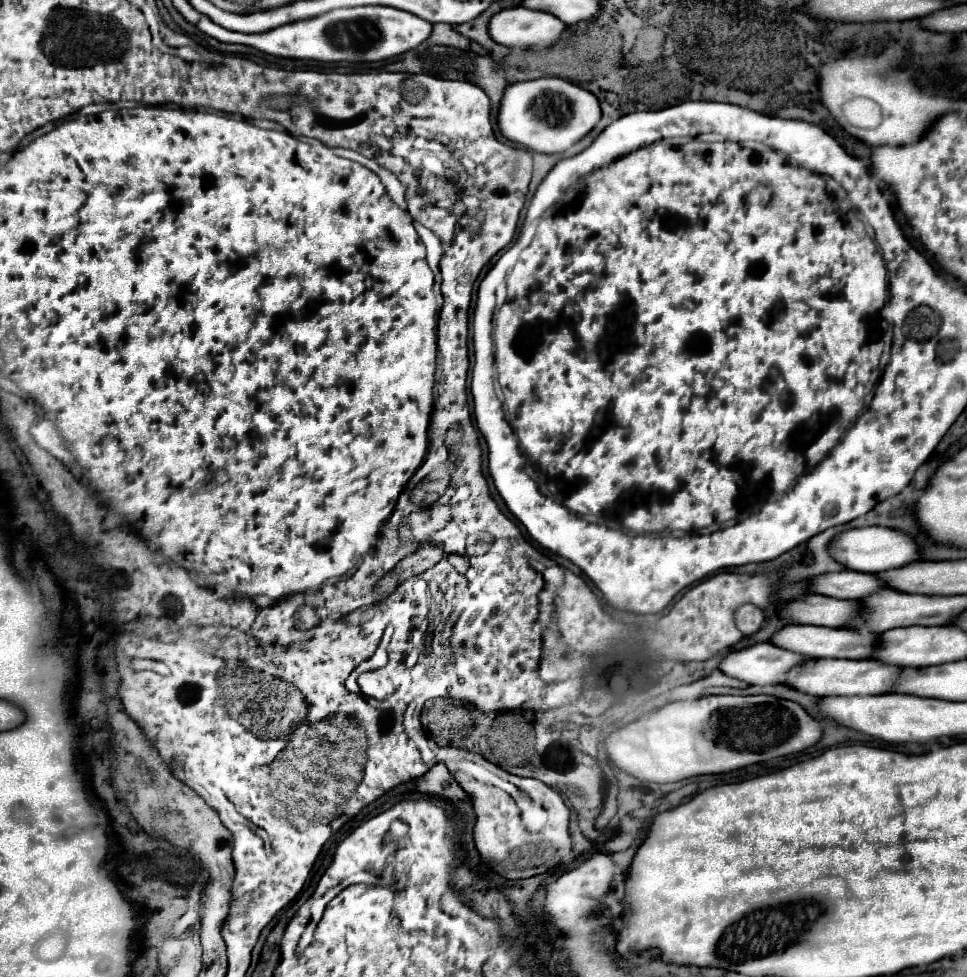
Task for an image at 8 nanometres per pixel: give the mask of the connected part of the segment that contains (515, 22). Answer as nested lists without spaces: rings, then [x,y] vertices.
[[[506,8],[500,10],[488,22],[490,38],[506,46],[534,46],[534,44],[554,44],[564,32],[564,24],[556,16],[528,10],[528,8]]]

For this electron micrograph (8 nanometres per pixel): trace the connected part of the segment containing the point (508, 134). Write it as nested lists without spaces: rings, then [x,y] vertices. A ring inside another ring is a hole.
[[[544,76],[506,86],[498,110],[498,128],[506,140],[522,144],[530,152],[560,154],[580,142],[598,124],[600,116],[600,104],[592,92],[564,78]]]

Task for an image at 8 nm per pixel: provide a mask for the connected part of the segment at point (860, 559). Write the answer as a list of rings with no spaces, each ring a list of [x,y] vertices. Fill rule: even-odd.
[[[870,526],[870,528],[852,528],[836,534],[832,542],[828,544],[830,556],[846,568],[846,564],[864,564],[854,568],[854,572],[866,572],[866,574],[876,574],[884,572],[880,566],[904,566],[920,558],[916,544],[902,532],[890,530],[890,528],[880,528],[880,526]]]

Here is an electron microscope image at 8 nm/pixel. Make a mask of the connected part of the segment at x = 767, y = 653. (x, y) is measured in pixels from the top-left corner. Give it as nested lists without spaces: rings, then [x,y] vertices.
[[[762,642],[730,652],[724,656],[718,668],[726,676],[738,678],[746,684],[778,684],[794,666],[804,660],[806,658],[800,654]]]

